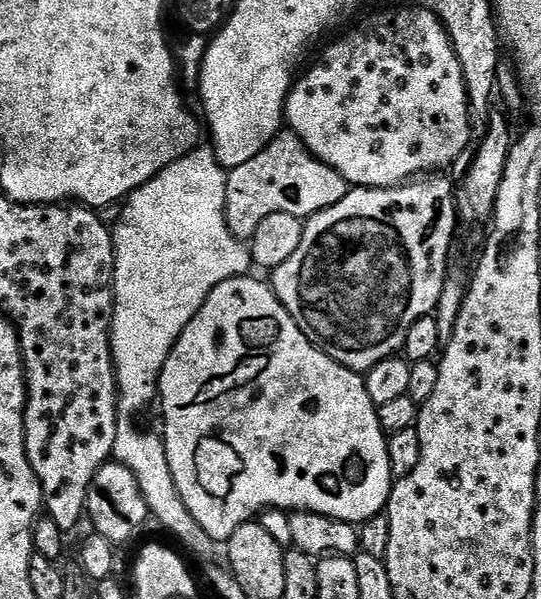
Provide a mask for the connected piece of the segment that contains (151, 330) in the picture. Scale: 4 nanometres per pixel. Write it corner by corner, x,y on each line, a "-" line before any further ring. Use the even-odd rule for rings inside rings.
200,145
185,157
173,161
173,165
158,171
149,182
127,196
124,203
110,203
97,211
104,223
113,224
115,240
115,312
111,314
111,356
115,362
115,380
119,390
119,424
114,458
128,467
133,477
137,477
137,485
141,485
141,493
154,522
156,519
169,534
176,535
199,559
214,557
216,540
211,539
201,525
197,525
193,513
189,513
185,501
181,501
162,438
142,431
131,419
137,418
151,402
156,402
165,361
173,345
177,345
181,333
185,333
185,325
189,325
189,321
197,317
201,305
205,305
209,293
225,281
252,274
248,244
233,237
225,217
227,177
228,172
219,164
210,146

